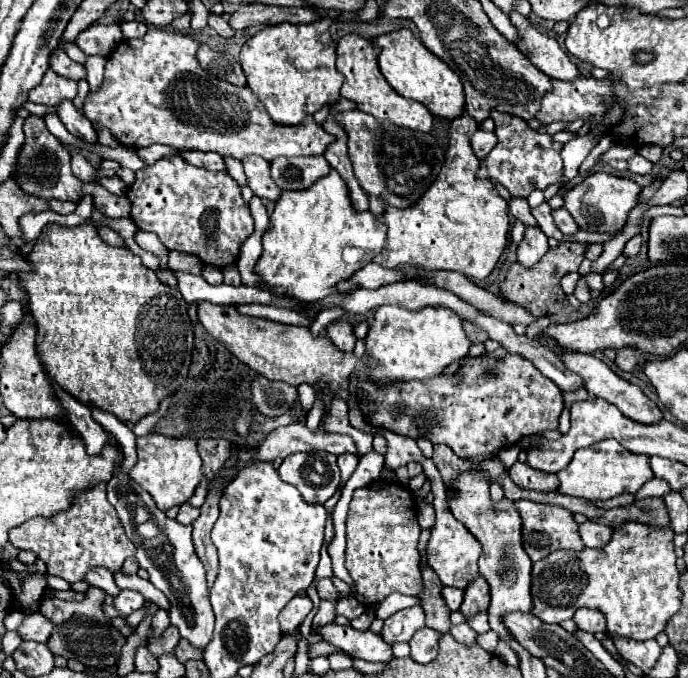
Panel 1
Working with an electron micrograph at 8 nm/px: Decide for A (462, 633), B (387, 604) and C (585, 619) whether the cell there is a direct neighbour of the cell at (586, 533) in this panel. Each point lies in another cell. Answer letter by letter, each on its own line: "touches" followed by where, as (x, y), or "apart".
A: apart
B: apart
C: apart

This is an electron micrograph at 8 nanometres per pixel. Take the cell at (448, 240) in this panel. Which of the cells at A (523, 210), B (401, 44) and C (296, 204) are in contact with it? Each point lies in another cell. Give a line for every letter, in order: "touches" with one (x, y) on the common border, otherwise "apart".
A: touches (508, 211)
B: touches (458, 115)
C: touches (385, 238)

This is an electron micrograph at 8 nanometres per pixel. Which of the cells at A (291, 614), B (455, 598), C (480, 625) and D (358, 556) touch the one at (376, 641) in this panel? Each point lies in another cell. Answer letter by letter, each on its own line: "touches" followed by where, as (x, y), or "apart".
A: apart
B: apart
C: apart
D: apart

